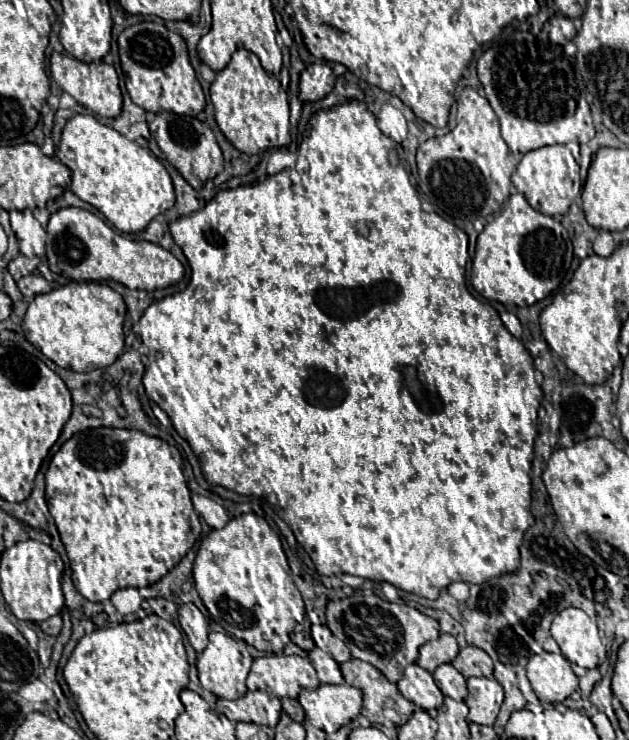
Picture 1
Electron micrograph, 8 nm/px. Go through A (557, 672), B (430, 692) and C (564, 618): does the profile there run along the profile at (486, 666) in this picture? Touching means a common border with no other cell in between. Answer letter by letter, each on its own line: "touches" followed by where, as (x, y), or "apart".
A: apart
B: apart
C: apart

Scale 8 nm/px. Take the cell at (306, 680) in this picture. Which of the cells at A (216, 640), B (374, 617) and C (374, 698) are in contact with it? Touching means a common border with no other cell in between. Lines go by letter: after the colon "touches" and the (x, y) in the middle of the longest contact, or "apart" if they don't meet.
A: touches (248, 674)
B: apart
C: apart

